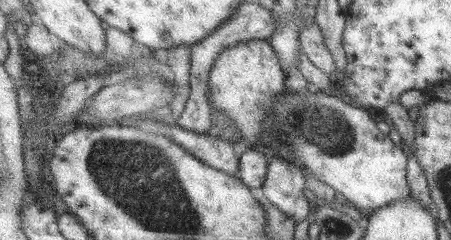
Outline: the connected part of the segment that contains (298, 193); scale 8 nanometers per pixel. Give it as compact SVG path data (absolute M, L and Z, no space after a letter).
M273 153L270 162L267 180L262 186L265 196L297 223L306 220L312 213L312 204L305 196L309 176L306 170L286 162L280 154Z

